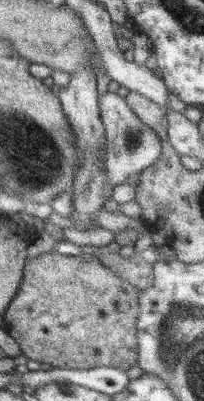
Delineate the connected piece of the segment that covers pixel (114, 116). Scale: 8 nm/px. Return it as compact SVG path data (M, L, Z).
M107 92L99 96L99 109L107 138L107 181L105 182L105 197L103 198L106 202L108 199L112 199L112 190L115 186L127 182L130 174L140 173L159 157L162 152L162 141L158 133L144 124L134 114L127 100L121 98L118 93Z

